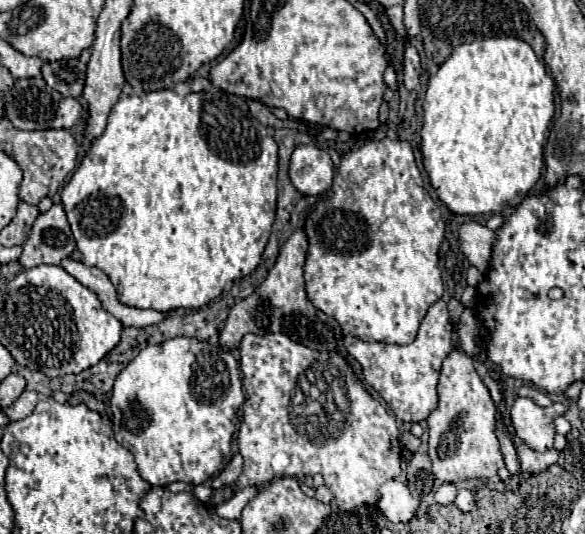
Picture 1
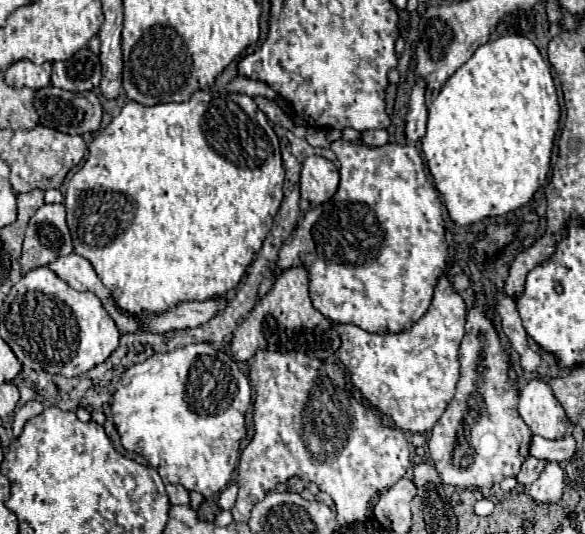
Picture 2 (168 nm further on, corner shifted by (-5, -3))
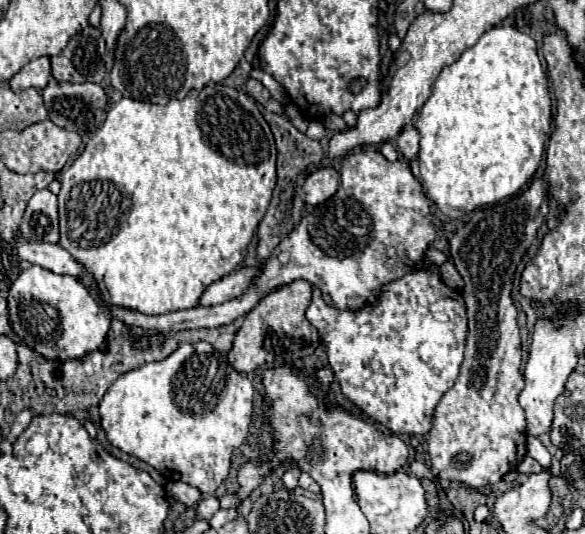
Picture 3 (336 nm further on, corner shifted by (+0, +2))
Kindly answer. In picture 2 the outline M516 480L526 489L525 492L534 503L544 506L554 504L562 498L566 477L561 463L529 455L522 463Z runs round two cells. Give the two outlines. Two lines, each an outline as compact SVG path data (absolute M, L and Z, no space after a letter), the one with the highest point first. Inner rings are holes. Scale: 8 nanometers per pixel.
M531 455L528 456L527 460L522 463L520 472L516 475L516 480L519 485L525 489L529 488L540 476L543 468L547 465L547 461L543 459L534 458Z
M547 461L539 478L529 488L526 488L525 492L536 504L542 506L554 504L562 498L565 482L566 477L562 464Z

